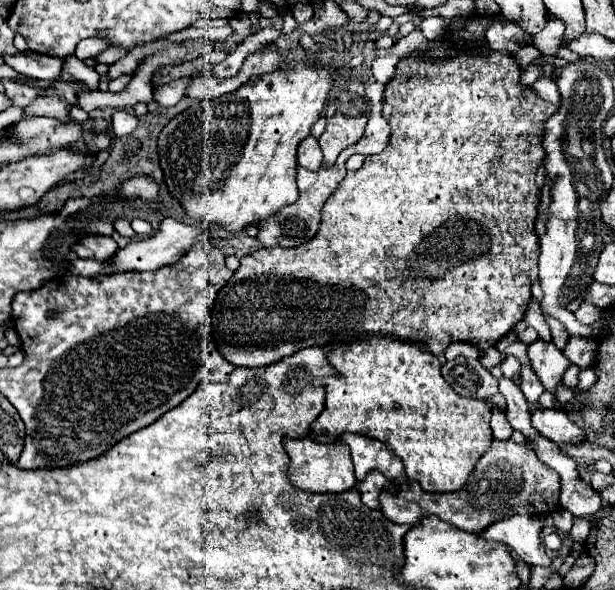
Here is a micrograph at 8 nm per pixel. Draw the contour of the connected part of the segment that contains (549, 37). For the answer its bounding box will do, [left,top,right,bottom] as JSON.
[534,21,564,55]

